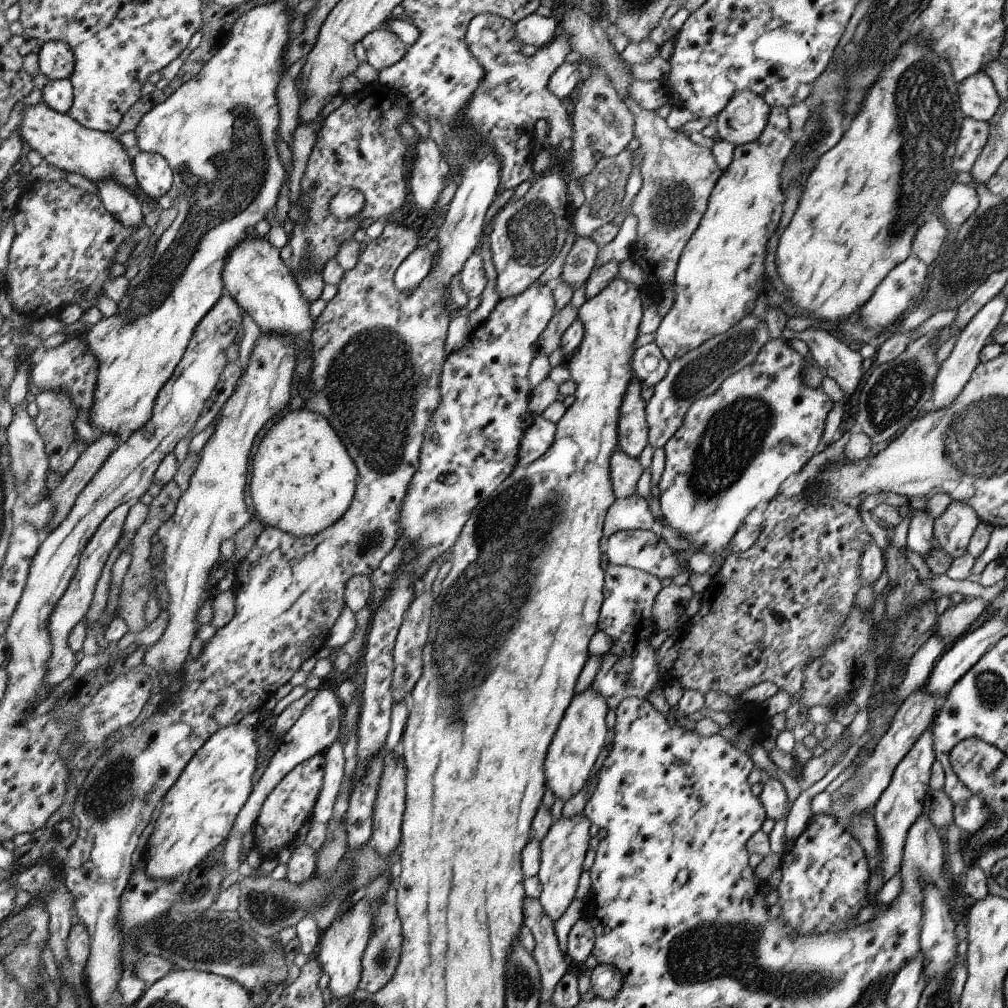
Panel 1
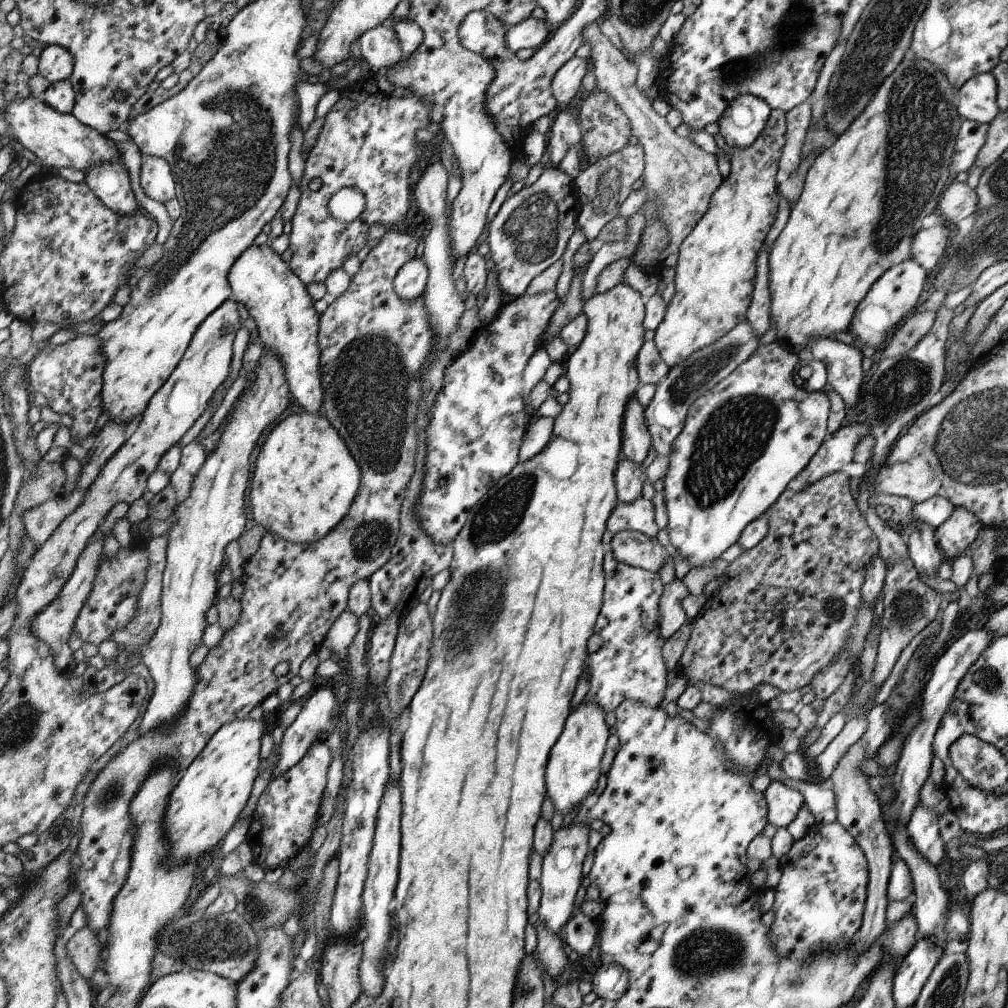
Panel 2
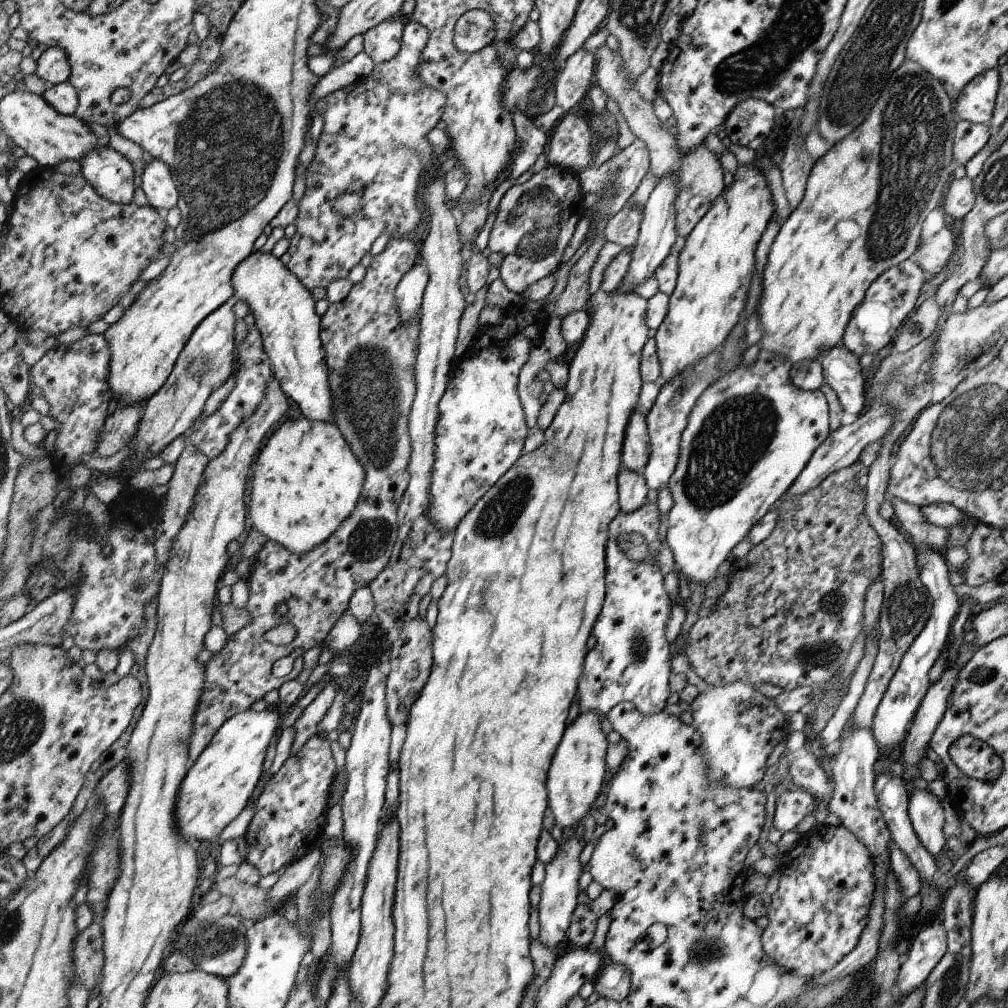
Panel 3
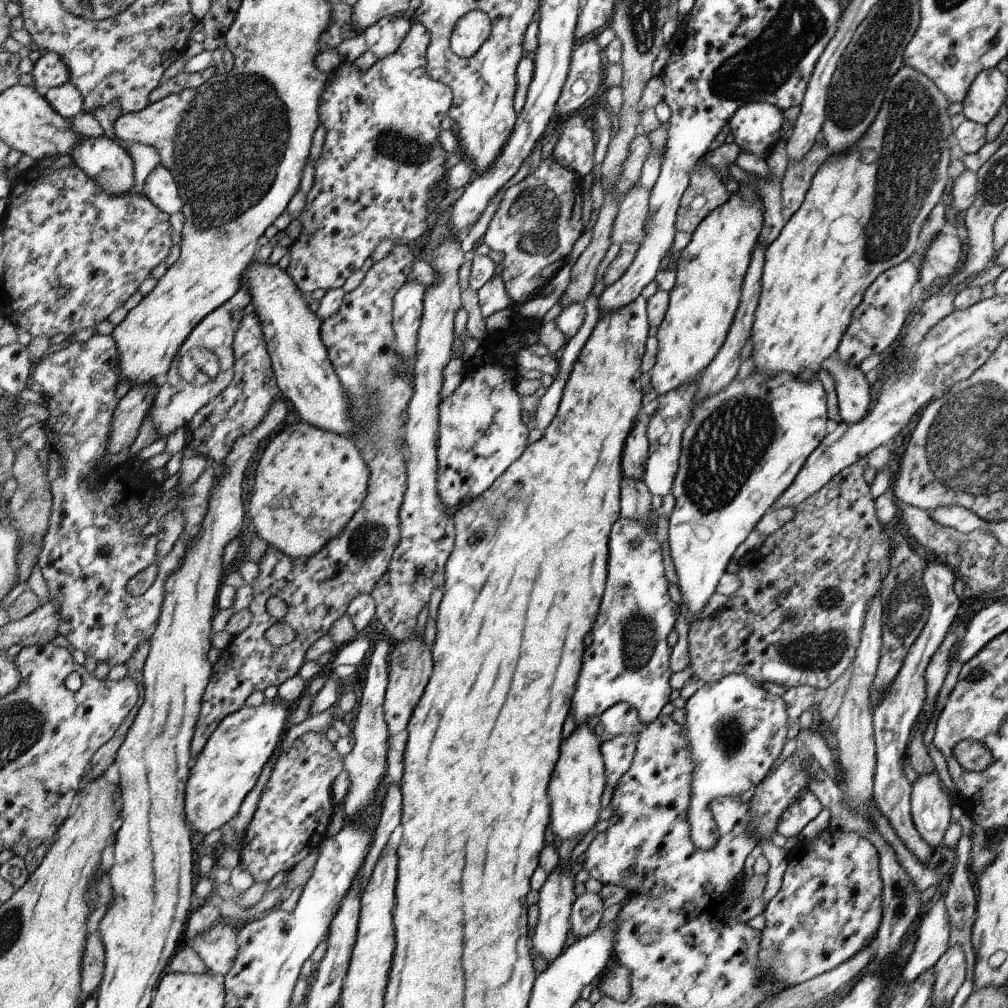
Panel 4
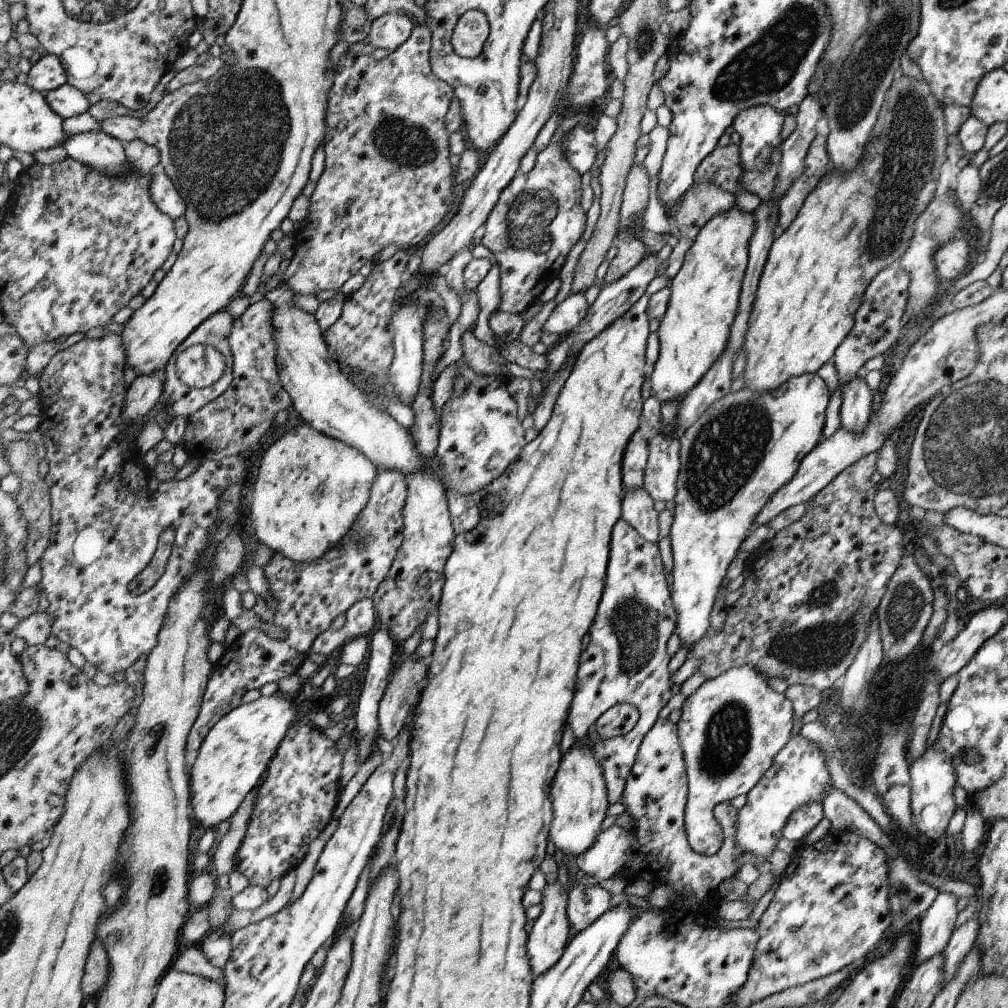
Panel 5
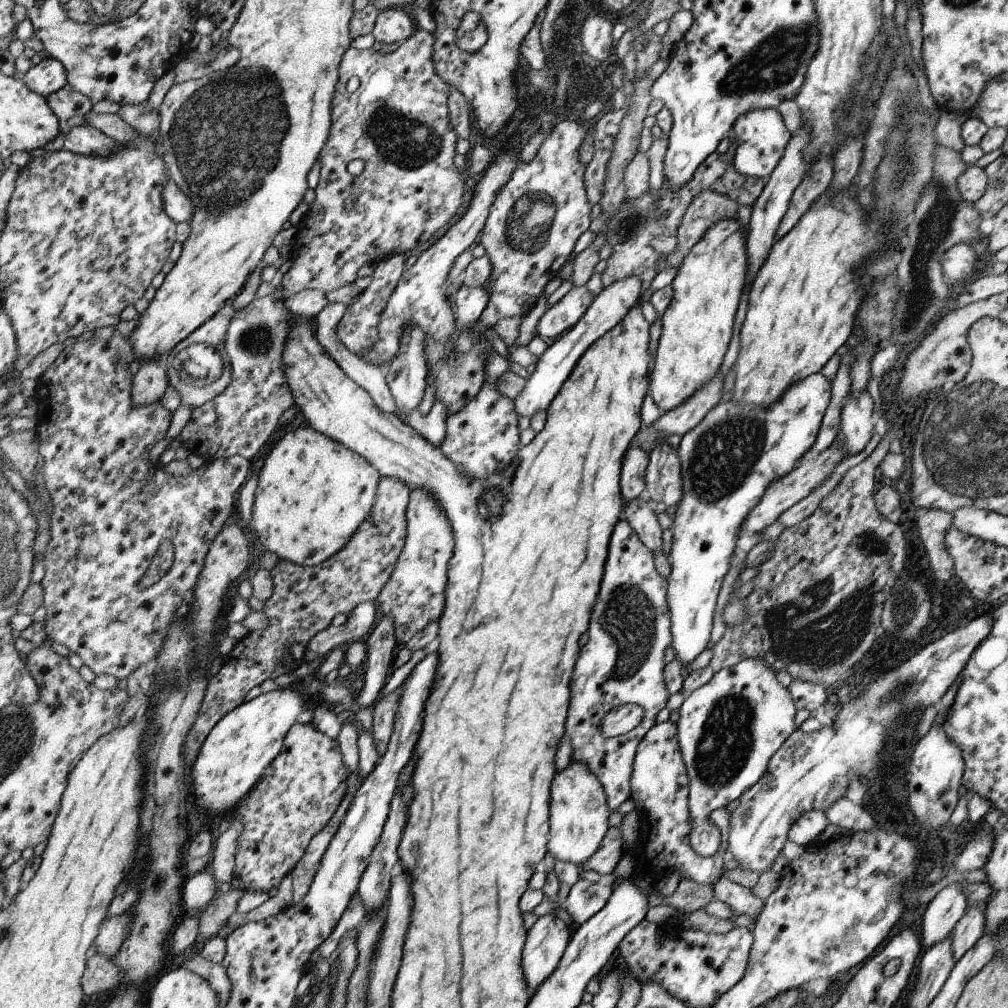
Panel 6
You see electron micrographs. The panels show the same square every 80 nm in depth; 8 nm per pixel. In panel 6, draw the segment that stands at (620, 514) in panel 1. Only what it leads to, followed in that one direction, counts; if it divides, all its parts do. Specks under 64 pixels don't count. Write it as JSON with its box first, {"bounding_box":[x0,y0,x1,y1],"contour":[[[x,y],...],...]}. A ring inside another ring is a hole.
{"bounding_box":[565,518,670,812],"contour":[[[624,518],[613,532],[609,558],[605,564],[605,576],[592,610],[590,628],[584,640],[580,658],[575,666],[571,688],[571,702],[566,722],[565,734],[571,738],[572,759],[582,761],[603,784],[609,798],[611,812],[615,812],[630,796],[630,774],[633,774],[638,748],[646,734],[656,726],[656,714],[666,706],[668,690],[664,684],[664,652],[670,646],[669,604],[666,604],[666,578],[662,577],[654,565],[654,553],[646,547],[632,525]],[[634,703],[644,709],[640,724],[620,737],[606,737],[601,732],[601,724],[610,711],[622,705]]]}

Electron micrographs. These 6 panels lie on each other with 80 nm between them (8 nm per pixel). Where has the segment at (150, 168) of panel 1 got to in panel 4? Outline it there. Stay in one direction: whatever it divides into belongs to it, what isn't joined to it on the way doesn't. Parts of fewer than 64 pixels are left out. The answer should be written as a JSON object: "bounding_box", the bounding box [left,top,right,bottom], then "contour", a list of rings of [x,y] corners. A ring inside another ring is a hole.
{"bounding_box":[144,163,183,212],"contour":[[[162,163],[146,177],[144,195],[162,212],[181,212],[183,204],[173,174]]]}

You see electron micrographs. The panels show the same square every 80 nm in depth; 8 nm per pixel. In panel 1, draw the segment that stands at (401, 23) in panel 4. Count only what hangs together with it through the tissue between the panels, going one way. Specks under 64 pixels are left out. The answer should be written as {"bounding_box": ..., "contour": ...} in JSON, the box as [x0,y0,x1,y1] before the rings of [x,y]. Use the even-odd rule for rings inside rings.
{"bounding_box":[359,26,408,71],"contour":[[[382,26],[361,40],[359,52],[362,58],[368,58],[370,66],[381,71],[404,59],[408,46],[396,33]]]}

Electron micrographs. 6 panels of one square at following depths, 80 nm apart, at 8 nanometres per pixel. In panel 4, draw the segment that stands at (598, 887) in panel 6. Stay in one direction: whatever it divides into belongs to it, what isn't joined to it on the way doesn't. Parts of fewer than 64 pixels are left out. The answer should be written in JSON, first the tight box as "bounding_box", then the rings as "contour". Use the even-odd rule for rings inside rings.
{"bounding_box":[570,888,604,940],"contour":[[[582,888],[577,890],[577,899],[572,905],[570,924],[571,939],[582,940],[599,928],[600,919],[604,914],[602,898],[599,893],[585,892]]]}

